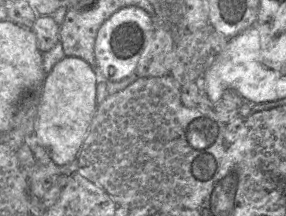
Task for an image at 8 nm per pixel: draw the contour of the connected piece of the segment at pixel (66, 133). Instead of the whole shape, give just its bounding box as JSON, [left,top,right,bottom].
[34,57,97,166]

